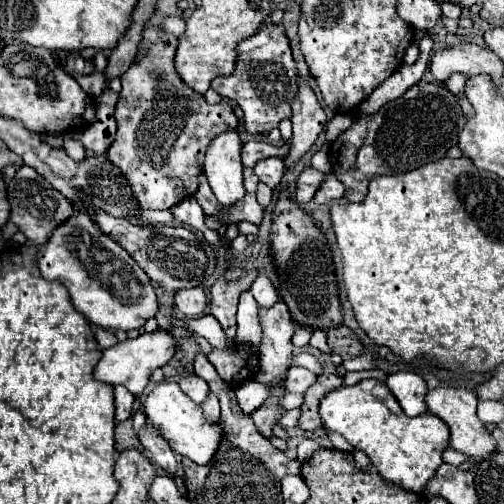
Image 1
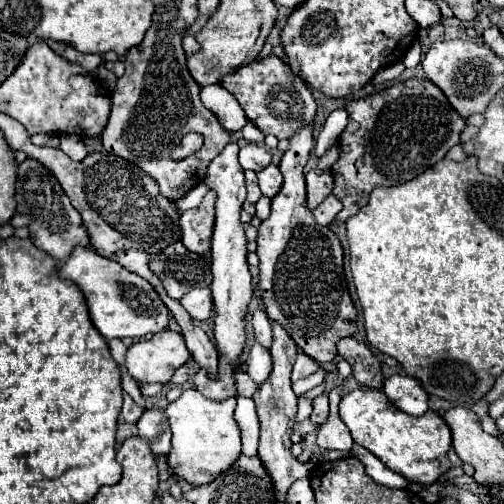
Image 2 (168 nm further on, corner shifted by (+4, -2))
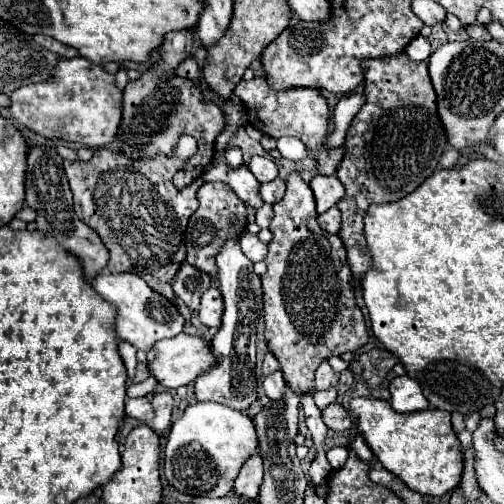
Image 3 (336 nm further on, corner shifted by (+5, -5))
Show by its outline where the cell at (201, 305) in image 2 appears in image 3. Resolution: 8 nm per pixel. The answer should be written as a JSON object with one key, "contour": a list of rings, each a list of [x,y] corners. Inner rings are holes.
{"contour":[[[215,282],[211,284],[211,288],[201,296],[201,306],[199,306],[199,320],[205,326],[213,326],[219,328],[221,324],[221,314],[223,314],[223,298],[219,288],[215,286]]]}

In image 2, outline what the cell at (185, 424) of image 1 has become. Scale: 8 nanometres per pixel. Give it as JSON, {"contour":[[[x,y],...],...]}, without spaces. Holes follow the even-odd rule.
{"contour":[[[186,389],[178,401],[164,409],[172,427],[172,449],[168,453],[168,465],[174,475],[198,487],[212,483],[220,473],[226,473],[236,463],[240,457],[240,427],[234,419],[234,409],[236,399],[206,399],[196,389]]]}

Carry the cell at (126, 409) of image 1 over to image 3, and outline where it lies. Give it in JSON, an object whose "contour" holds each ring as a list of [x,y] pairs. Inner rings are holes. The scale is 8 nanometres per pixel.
{"contour":[[[129,398],[125,402],[125,414],[129,418],[139,420],[141,424],[149,424],[153,418],[153,408],[151,408],[149,398]]]}

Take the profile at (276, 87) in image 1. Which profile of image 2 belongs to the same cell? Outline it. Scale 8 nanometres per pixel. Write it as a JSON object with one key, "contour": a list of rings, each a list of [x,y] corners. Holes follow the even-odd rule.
{"contour":[[[270,55],[264,61],[250,63],[242,69],[238,69],[232,75],[226,75],[220,83],[224,89],[228,89],[240,107],[244,109],[246,117],[264,133],[272,133],[278,139],[290,139],[296,135],[304,125],[312,123],[316,117],[316,101],[298,75],[290,71],[288,65],[284,65],[278,57]]]}

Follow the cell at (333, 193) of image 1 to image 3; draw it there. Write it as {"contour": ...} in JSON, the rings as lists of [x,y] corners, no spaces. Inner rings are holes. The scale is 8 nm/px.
{"contour":[[[337,206],[329,208],[325,214],[319,214],[317,216],[317,222],[319,226],[325,230],[325,232],[331,232],[331,234],[337,234],[339,232],[339,224],[341,224],[341,212]]]}

